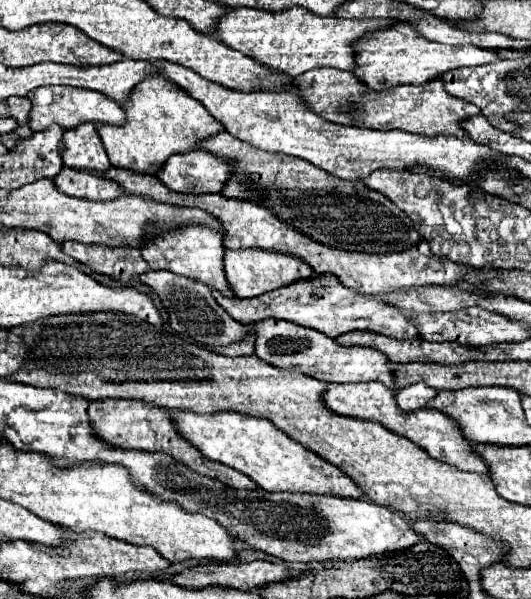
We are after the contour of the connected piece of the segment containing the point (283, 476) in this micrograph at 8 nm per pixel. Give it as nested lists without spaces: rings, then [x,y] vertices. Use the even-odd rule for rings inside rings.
[[[166,409],[178,433],[192,443],[206,459],[220,461],[232,469],[242,471],[266,491],[290,493],[332,493],[340,497],[362,497],[360,487],[342,473],[336,465],[324,461],[310,449],[292,441],[286,433],[276,429],[268,419],[244,415],[238,411],[194,413],[182,409]]]

